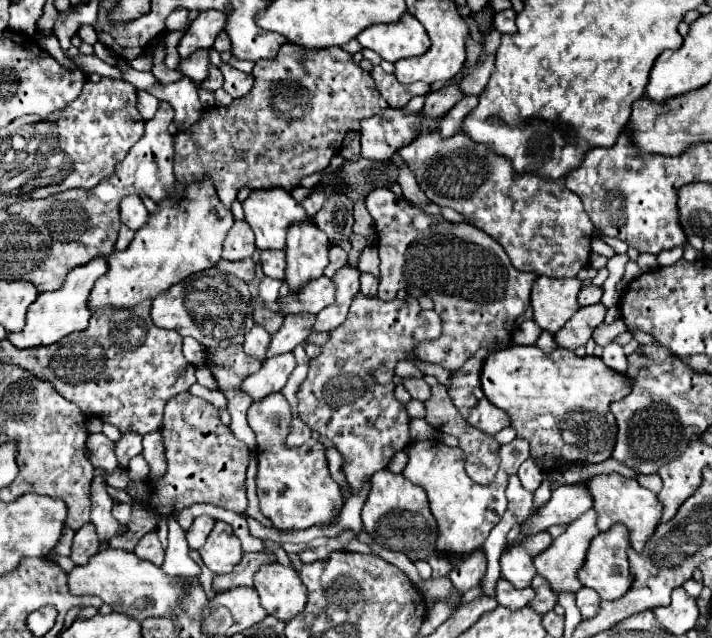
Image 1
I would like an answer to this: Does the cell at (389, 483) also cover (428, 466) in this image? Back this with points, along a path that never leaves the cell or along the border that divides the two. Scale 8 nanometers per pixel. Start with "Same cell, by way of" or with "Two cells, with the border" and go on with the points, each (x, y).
Two cells, with the border (402, 473), (409, 482), (421, 486), (427, 493), (429, 506), (438, 528), (437, 550)

